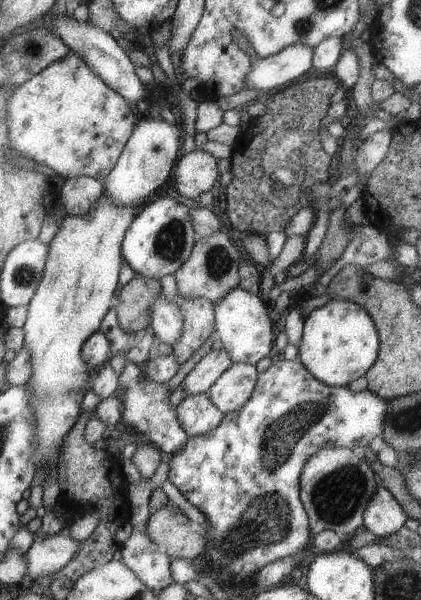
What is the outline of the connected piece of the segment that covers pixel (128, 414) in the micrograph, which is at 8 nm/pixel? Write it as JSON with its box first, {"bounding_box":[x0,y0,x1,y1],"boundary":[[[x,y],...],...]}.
{"bounding_box":[116,362,187,455],"boundary":[[[125,362],[118,376],[118,386],[122,387],[120,394],[116,396],[122,402],[122,414],[119,419],[121,427],[129,425],[137,432],[143,432],[146,436],[145,442],[155,444],[156,450],[162,450],[164,454],[172,455],[178,452],[178,448],[182,448],[182,444],[186,442],[187,434],[176,420],[175,407],[168,402],[168,394],[170,394],[168,384],[148,380],[141,366]]]}

